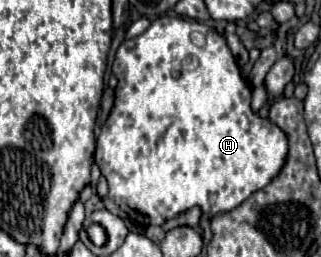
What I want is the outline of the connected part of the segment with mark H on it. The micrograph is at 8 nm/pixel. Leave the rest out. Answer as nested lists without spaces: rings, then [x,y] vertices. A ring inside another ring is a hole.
[[[157,18],[151,22],[151,26],[139,34],[137,38],[125,40],[115,54],[113,62],[113,74],[117,78],[117,88],[115,88],[115,106],[107,118],[107,122],[101,128],[101,134],[97,138],[97,152],[95,152],[95,162],[101,168],[101,174],[107,178],[109,184],[109,198],[137,224],[137,226],[147,226],[147,224],[157,224],[161,226],[165,220],[181,214],[183,210],[189,210],[193,206],[201,206],[203,216],[213,218],[219,212],[229,212],[235,206],[239,206],[243,200],[247,200],[253,192],[261,190],[263,186],[269,184],[271,178],[279,174],[279,170],[285,164],[287,156],[287,136],[281,128],[271,124],[267,118],[259,118],[251,110],[251,86],[245,78],[241,78],[239,66],[235,62],[235,56],[231,54],[227,40],[223,34],[219,34],[215,28],[209,28],[205,24],[199,24],[195,20],[187,18]],[[191,32],[201,32],[205,36],[203,46],[195,46],[191,42]]]

